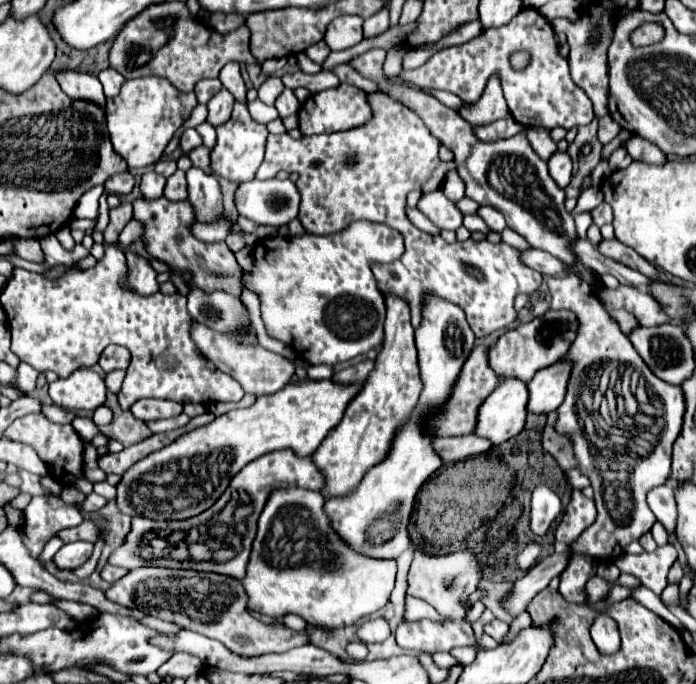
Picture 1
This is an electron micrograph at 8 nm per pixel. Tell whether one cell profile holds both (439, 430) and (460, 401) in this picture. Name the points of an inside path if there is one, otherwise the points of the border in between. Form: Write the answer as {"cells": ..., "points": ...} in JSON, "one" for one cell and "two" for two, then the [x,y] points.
{"cells":"one","points":[[454,418]]}

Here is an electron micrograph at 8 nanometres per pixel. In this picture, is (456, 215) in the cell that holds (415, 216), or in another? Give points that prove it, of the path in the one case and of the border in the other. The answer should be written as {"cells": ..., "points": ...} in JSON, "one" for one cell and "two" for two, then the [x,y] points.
{"cells":"two","points":[[417,208],[420,211],[422,211],[438,228],[441,229]]}

